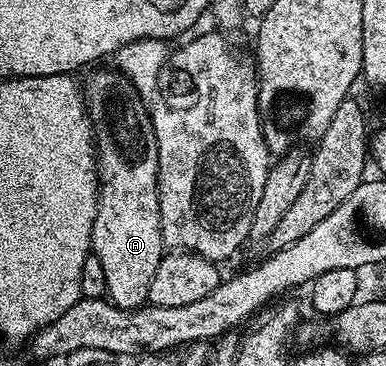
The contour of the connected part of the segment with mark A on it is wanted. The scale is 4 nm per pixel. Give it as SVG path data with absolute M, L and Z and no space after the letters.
M97 68L92 78L86 85L86 108L91 116L94 126L94 140L96 143L96 172L100 182L100 192L96 199L96 214L94 215L94 227L92 228L92 248L91 256L102 263L102 271L106 275L106 297L113 305L120 309L138 309L145 304L150 291L150 279L154 279L154 271L158 271L158 263L166 256L166 246L162 239L162 223L160 222L160 192L158 191L158 143L154 135L154 127L149 110L144 110L144 105L140 102L141 94L132 86L131 81L119 71L111 73L108 69Z

